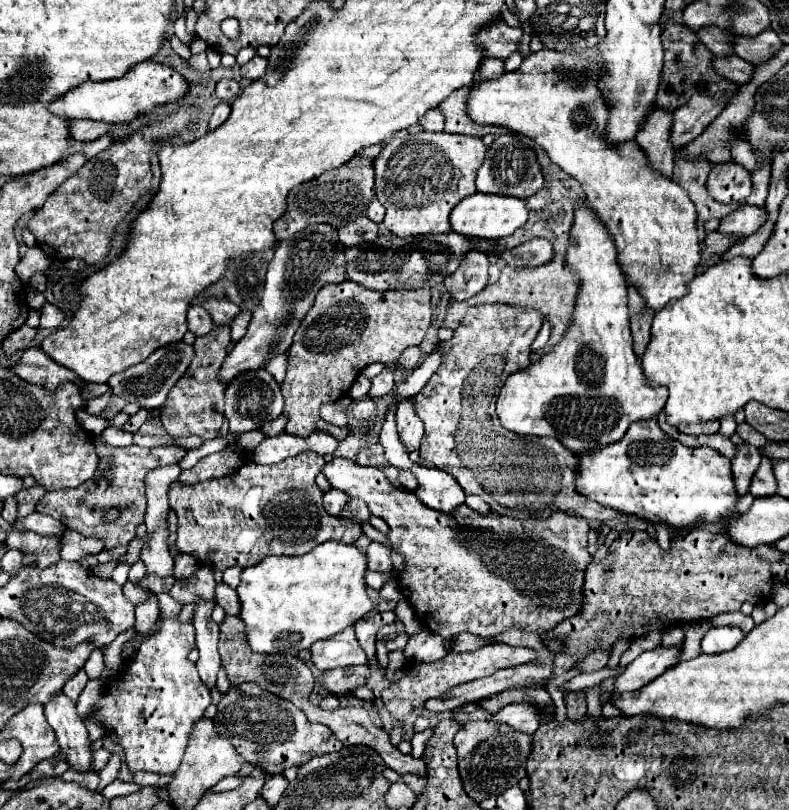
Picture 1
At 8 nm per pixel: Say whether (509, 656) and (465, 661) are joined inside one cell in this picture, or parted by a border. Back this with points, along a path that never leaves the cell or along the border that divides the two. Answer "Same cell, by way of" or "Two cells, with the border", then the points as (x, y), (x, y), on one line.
Same cell, by way of (470, 659)

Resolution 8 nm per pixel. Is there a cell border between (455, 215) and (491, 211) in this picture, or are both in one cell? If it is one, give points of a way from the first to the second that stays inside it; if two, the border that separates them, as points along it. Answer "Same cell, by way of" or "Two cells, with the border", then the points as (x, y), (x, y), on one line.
Same cell, by way of (473, 215)

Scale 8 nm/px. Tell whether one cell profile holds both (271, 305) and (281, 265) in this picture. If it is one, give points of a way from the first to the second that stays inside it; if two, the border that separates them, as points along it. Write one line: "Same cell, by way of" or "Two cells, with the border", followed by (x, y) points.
Same cell, by way of (271, 285)

